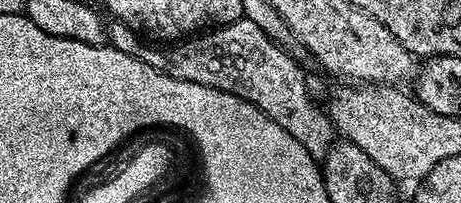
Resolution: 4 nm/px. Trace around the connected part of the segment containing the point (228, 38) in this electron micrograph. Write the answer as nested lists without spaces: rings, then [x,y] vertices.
[[[242,16],[237,22],[216,27],[212,32],[201,32],[188,40],[178,41],[170,50],[152,50],[145,46],[141,50],[142,39],[129,26],[116,20],[107,26],[108,45],[119,52],[127,52],[131,56],[148,62],[159,72],[171,76],[175,80],[183,80],[200,86],[212,86],[228,94],[250,102],[255,109],[261,110],[275,124],[279,124],[314,160],[321,160],[328,155],[335,145],[335,127],[332,118],[309,95],[305,83],[306,71],[297,67],[297,62],[289,54],[281,51],[282,47],[268,38],[250,18]]]

